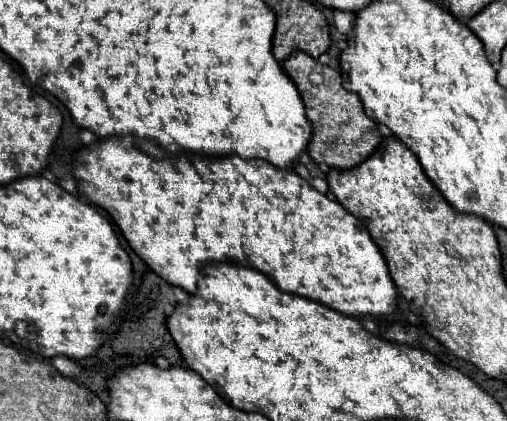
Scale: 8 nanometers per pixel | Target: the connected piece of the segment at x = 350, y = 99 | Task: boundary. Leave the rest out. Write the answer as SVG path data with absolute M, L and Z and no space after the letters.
M297 50L285 62L283 68L297 84L297 90L305 102L307 118L313 124L313 138L309 144L309 156L317 164L327 164L329 168L355 168L365 162L381 144L381 134L377 124L365 116L363 104L355 92L349 92L341 84L341 74L329 66L319 64L309 54Z

